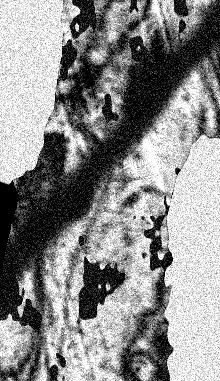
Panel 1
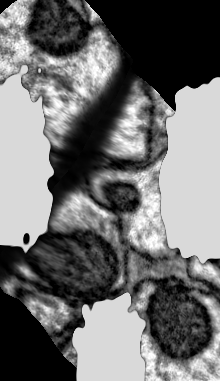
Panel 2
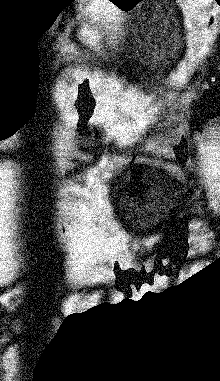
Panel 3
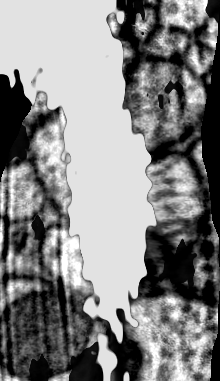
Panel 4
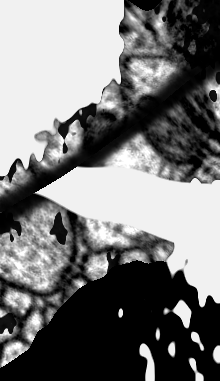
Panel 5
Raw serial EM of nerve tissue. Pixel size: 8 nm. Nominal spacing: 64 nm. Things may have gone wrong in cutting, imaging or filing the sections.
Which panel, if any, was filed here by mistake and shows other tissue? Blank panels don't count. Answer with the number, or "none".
1

